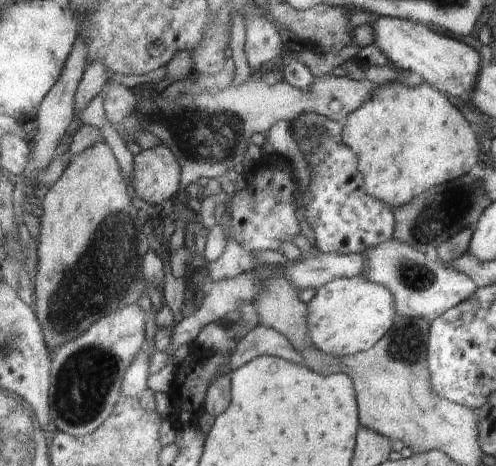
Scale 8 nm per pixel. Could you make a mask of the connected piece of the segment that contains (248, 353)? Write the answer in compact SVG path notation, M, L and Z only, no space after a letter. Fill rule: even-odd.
M259 324L236 341L236 351L231 354L231 368L236 370L262 355L274 355L296 364L305 364L302 355L283 334Z

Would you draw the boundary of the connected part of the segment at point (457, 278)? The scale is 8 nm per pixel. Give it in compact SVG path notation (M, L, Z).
M394 236L366 249L362 256L365 265L361 275L391 291L398 317L421 318L431 323L448 309L467 301L478 288L469 275L447 267L434 255L425 255Z

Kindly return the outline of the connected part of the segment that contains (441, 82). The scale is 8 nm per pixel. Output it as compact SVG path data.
M377 16L372 19L372 28L373 45L387 56L394 68L403 73L416 72L422 76L424 82L431 84L436 90L444 91L461 101L470 102L480 72L480 56L476 50L472 50L456 38L434 34L424 24L398 16Z

